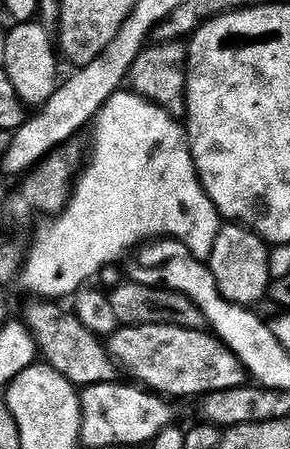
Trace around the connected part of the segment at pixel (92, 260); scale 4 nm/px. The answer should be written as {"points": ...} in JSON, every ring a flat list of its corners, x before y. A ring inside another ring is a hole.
{"points":[[118,92,105,106,100,109,100,113,94,119,94,127,96,126,96,143,92,146,92,154,90,150,90,161,87,163,86,169,79,175,78,181,73,189,72,197,68,199,67,206,61,214,55,215,40,230,40,235,36,238,36,247,32,251,27,251,26,261,23,263,22,269,18,275,18,286,28,293,33,299,45,300,65,300,71,299,80,293,89,285,91,278,96,278,103,272,107,266,112,266,127,250,135,251,137,248,153,241,153,240,178,240,183,246,188,248,189,254,193,258,206,260,212,255,214,248,214,240,218,240,218,232,222,225,222,219,216,210,215,204,208,193,204,191,204,186,200,182,200,174,196,170,196,162,192,159,192,150,188,146,188,131,183,125,180,126,175,117,170,115,158,104,151,102,149,98,144,98,141,94,135,92]]}

